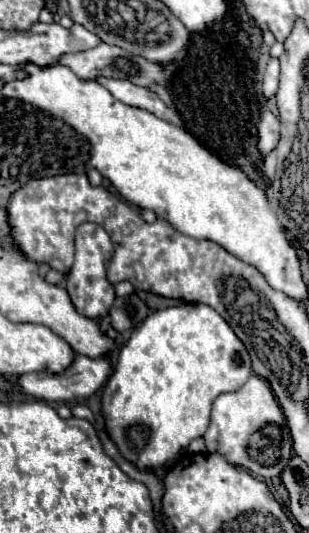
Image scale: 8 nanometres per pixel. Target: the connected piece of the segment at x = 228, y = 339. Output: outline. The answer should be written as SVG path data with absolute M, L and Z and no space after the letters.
M185 303L153 311L133 329L103 387L105 429L123 459L137 469L165 467L193 439L203 437L215 397L237 391L249 375L251 359L245 345L215 309Z

